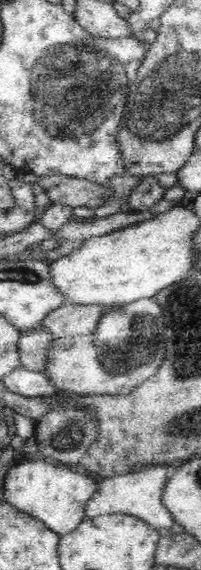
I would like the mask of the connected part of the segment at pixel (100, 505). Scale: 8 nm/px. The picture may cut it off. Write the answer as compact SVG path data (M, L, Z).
M170 463L147 464L141 471L130 471L119 476L104 478L99 483L98 491L94 493L89 504L86 505L86 517L114 512L133 513L146 519L160 531L168 532L177 521L172 511L164 504L164 494L170 477L178 469L179 467L174 467Z

